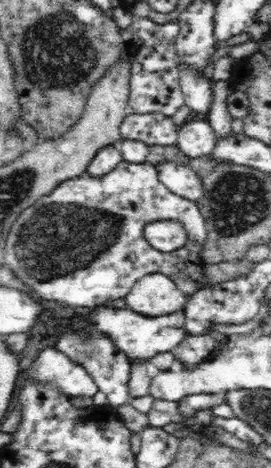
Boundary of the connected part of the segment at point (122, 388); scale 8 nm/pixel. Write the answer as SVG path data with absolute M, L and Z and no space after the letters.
M64 333L59 335L54 345L58 346L60 351L68 354L72 360L84 365L84 368L92 374L100 391L105 393L107 404L112 408L129 404L128 381L130 380L131 361L124 353L117 352L109 341L85 340L82 335L73 335L73 333Z

